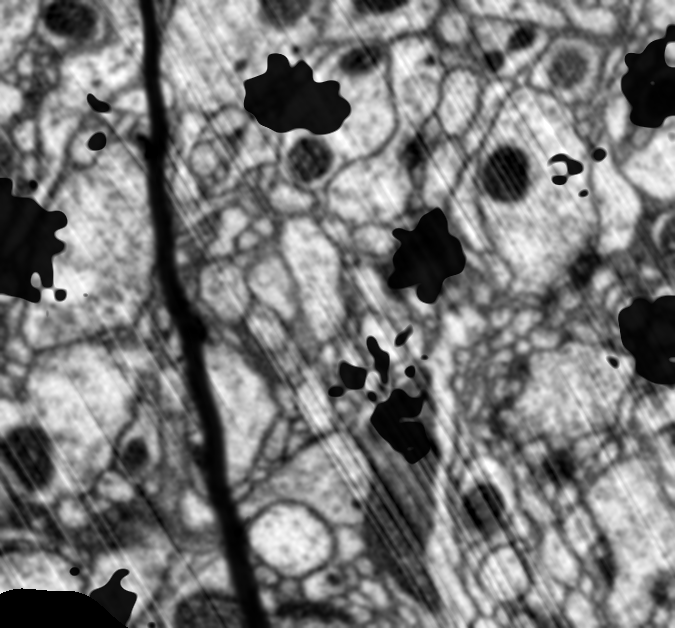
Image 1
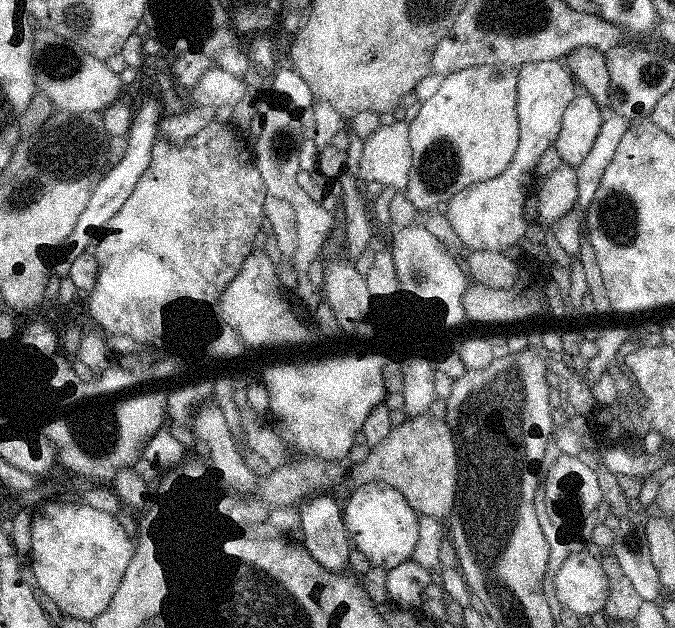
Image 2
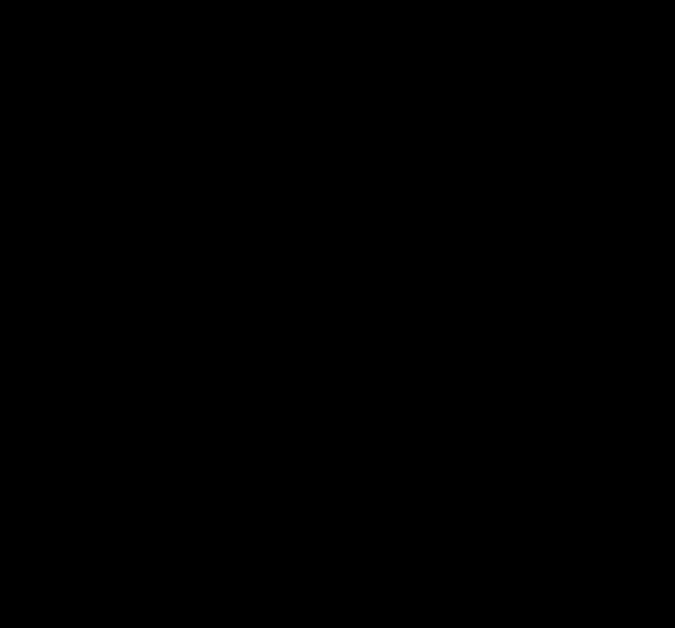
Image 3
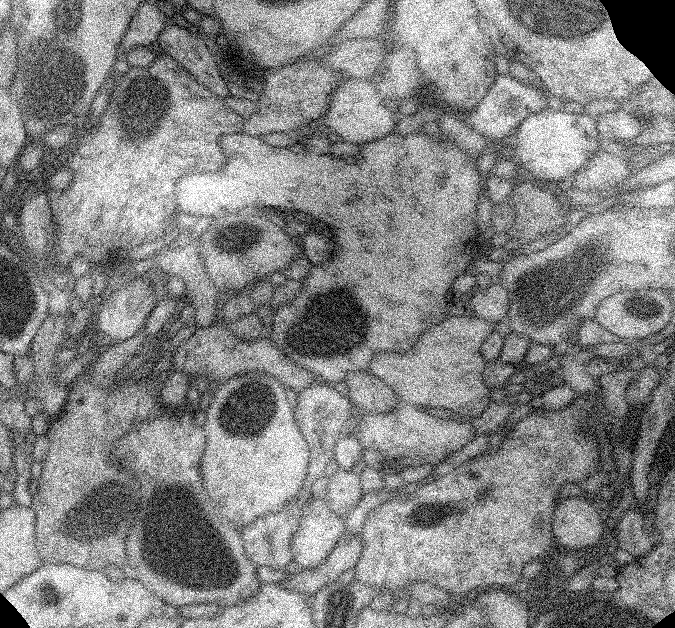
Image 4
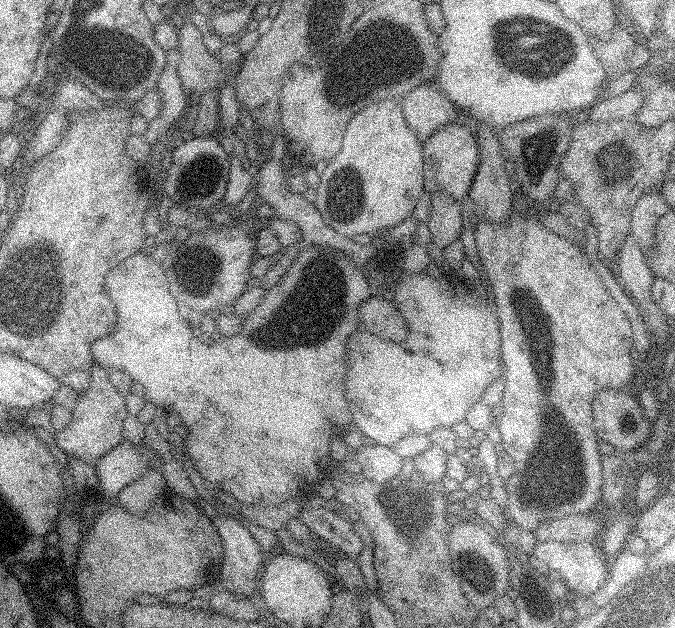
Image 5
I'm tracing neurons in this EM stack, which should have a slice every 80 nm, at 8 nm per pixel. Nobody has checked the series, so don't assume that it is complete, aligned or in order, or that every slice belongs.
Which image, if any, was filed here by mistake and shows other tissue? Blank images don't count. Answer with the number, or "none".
none

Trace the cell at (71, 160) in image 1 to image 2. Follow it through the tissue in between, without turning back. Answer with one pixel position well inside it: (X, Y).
(176, 130)

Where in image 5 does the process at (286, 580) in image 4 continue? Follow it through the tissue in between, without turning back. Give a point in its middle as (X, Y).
(492, 196)

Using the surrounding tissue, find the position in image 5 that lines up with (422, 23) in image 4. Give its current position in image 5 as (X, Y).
(112, 549)

